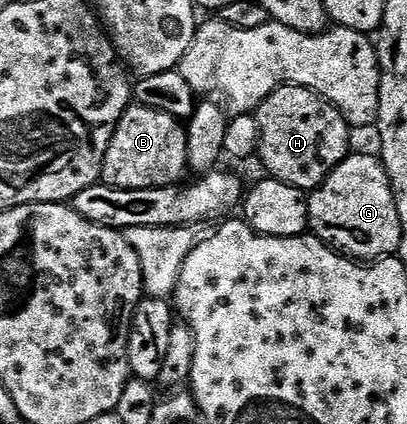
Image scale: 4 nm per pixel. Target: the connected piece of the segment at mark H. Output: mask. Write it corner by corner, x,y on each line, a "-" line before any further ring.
284,84
276,89
259,106
256,113
258,125
260,126
260,142
258,143
257,155
262,156
262,164
267,168
269,175
280,182
288,182
292,186
303,190
313,190
319,188
340,166
340,162
351,155
350,135
352,129
338,109
323,98
318,96
310,88
301,88
295,84

